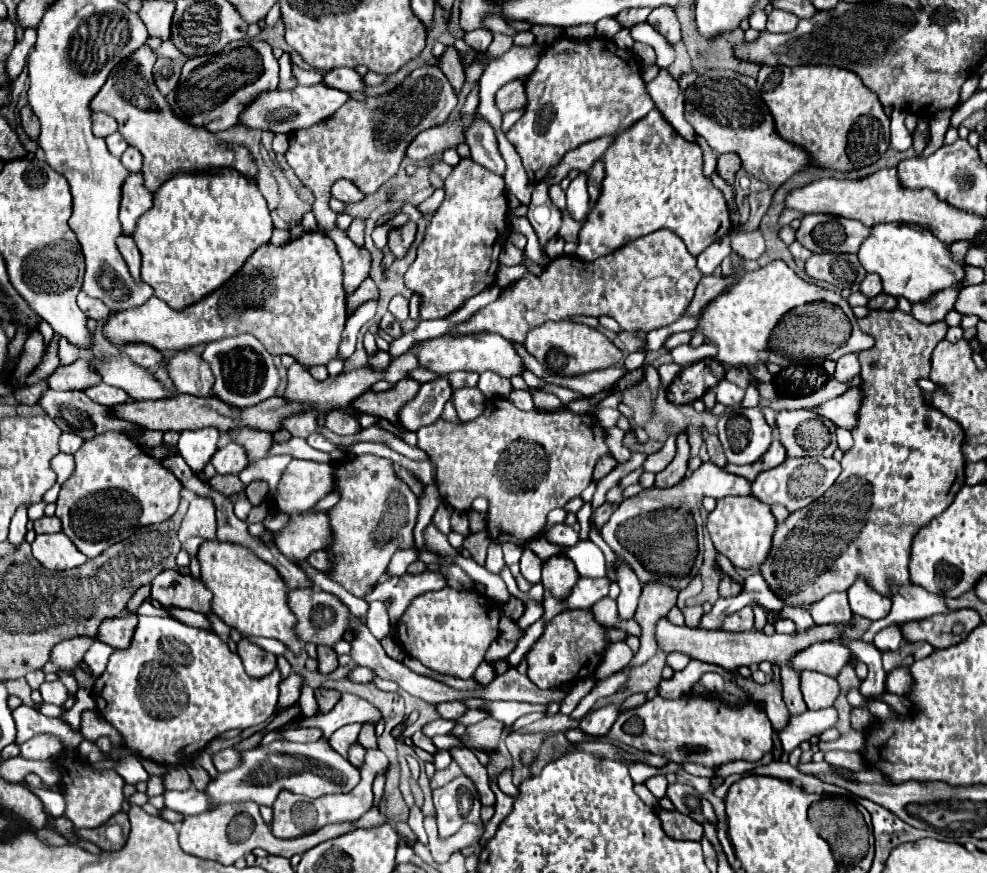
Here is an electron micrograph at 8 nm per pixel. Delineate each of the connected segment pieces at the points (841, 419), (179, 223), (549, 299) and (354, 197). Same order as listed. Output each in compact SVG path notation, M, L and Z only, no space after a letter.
M854 387L832 401L824 401L820 405L810 407L810 411L830 419L834 425L838 425L842 429L854 431L856 423L858 423L858 409L862 405L862 399L864 399L864 391Z
M178 173L154 193L154 205L138 219L132 239L142 253L142 281L148 283L156 297L166 301L172 309L186 309L208 297L238 273L258 247L270 243L272 231L274 225L268 215L266 199L260 195L256 183L240 177L240 173L208 173L208 177L188 177L188 173Z
M660 229L592 263L584 263L576 255L556 257L540 275L526 273L522 279L502 289L494 303L478 309L446 335L498 333L508 341L524 343L526 333L544 321L564 321L574 315L608 315L614 317L624 331L648 333L674 323L686 313L700 279L702 273L696 267L696 257L688 253L676 233Z
M348 179L336 181L332 185L332 195L342 203L358 203L364 199L364 193L354 183L350 183Z

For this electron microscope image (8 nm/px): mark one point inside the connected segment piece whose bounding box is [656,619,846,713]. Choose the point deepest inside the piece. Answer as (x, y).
(729, 650)

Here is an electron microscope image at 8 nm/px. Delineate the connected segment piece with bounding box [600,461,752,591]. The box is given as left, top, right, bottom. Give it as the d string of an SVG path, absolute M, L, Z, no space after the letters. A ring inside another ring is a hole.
M702 463L700 469L686 475L680 483L668 489L642 489L642 493L624 499L620 507L612 513L604 529L602 539L618 555L618 559L628 565L642 585L656 581L672 585L672 589L688 587L690 579L698 575L698 527L694 527L694 509L704 497L726 497L726 495L750 495L750 481L744 477L726 473L714 463ZM678 577L678 579L672 579Z

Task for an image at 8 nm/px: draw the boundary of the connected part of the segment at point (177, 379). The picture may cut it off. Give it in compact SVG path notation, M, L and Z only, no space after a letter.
M192 349L176 351L172 357L162 361L178 393L188 393L196 397L208 397L214 385L214 375L210 365L202 359L200 353Z

